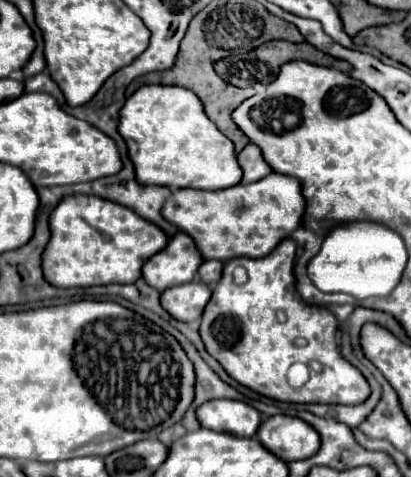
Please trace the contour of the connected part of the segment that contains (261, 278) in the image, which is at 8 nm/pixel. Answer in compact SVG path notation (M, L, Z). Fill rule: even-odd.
M288 237L282 243L278 243L278 247L270 255L266 255L262 259L238 257L238 259L230 259L224 265L222 279L220 279L218 287L214 289L212 299L206 305L206 311L204 311L202 321L200 321L200 337L206 345L206 351L222 363L222 367L228 371L228 375L232 379L236 379L240 385L244 385L244 387L248 387L248 389L264 395L264 397L288 401L288 403L358 405L358 403L368 399L370 385L364 379L364 375L340 355L340 349L338 349L338 343L336 343L336 331L338 331L336 315L332 311L328 311L326 307L316 307L316 305L306 307L306 303L296 297L294 257L296 257L296 241ZM240 265L246 267L248 277L250 277L246 285L236 285L234 279L232 279L232 271ZM296 361L306 363L306 365L310 361L318 361L318 363L324 365L324 371L312 373L308 383L302 385L300 389L288 387L286 371Z

